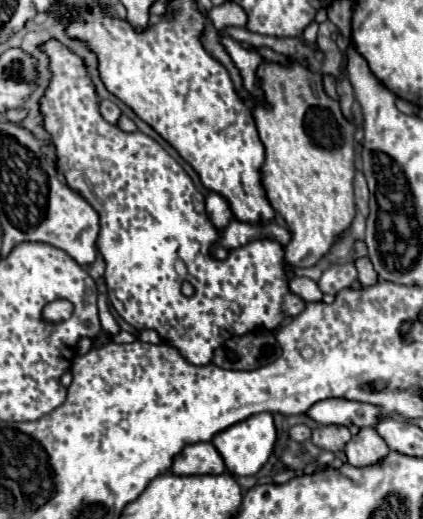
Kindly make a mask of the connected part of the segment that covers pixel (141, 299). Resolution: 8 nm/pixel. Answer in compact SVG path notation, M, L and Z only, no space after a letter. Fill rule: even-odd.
M47 39L45 43L39 45L39 49L49 57L49 71L51 71L51 81L49 81L49 87L45 89L43 97L39 99L39 111L41 115L45 117L43 119L43 127L47 129L49 133L49 141L55 149L55 155L57 155L57 167L59 171L65 175L67 179L67 185L77 191L81 197L85 197L85 201L99 213L99 219L101 219L101 231L99 231L99 251L107 263L107 269L105 269L105 283L107 283L107 291L109 291L109 301L113 303L113 307L117 309L117 313L129 323L133 325L137 331L143 331L143 329L155 329L167 343L171 343L173 347L179 349L179 353L183 353L183 357L187 357L187 361L191 361L193 365L207 365L213 357L213 351L227 339L227 337L233 337L233 335L245 335L245 333L251 333L255 329L269 329L273 331L285 317L295 317L295 313L301 313L303 311L303 301L299 301L299 297L291 297L291 293L287 293L287 275L283 271L283 247L277 243L277 241L271 241L271 239L261 239L261 241L251 241L247 243L245 247L239 247L235 251L229 253L229 257L225 261L215 261L211 259L209 255L209 249L211 245L217 241L219 237L219 229L215 229L211 225L211 221L207 219L205 215L205 199L203 195L193 187L193 181L191 177L183 171L183 167L169 155L165 153L165 149L155 141L151 139L149 135L141 133L141 131L135 131L135 133L125 133L121 131L119 127L107 123L103 117L101 117L101 111L99 111L99 99L97 99L97 91L95 87L91 85L91 77L87 73L87 65L85 61L73 53L67 45L63 45L61 41L57 39ZM177 263L183 263L183 273L181 269L177 269ZM183 281L189 281L193 287L195 287L195 293L191 297L185 297L181 293L181 283Z

